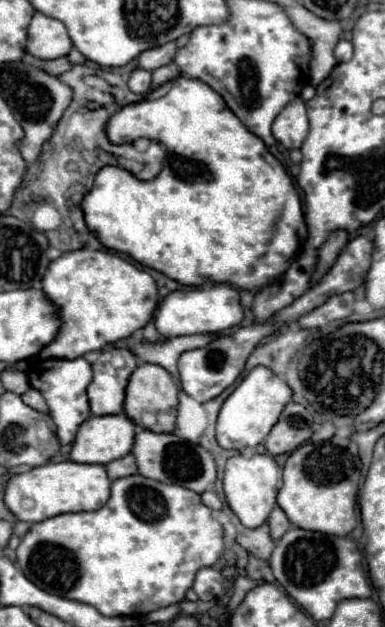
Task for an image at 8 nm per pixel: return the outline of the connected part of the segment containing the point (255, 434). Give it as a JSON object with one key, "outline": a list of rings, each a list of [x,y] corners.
{"outline":[[[255,367],[239,385],[237,389],[227,397],[219,411],[217,419],[217,441],[225,449],[245,449],[245,447],[257,447],[271,431],[273,423],[277,423],[281,411],[291,401],[291,387],[279,379],[269,367]]]}

